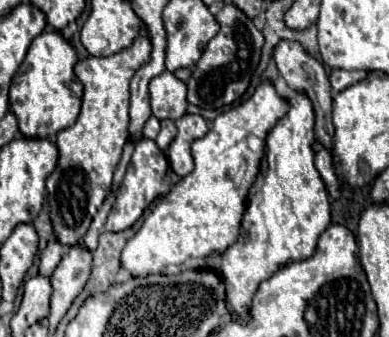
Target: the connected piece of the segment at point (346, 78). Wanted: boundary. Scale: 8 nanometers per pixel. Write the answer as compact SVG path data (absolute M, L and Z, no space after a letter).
M335 69L331 73L329 81L331 81L331 89L339 93L339 91L347 89L349 85L353 85L353 83L357 83L359 79L365 79L365 77L367 77L365 71L343 71L343 69Z

